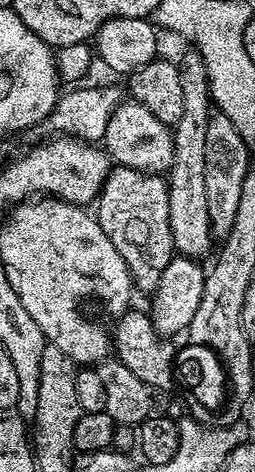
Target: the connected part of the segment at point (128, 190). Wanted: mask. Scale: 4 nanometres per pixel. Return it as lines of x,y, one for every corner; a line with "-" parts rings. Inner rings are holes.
113,166
95,200
94,214
102,225
102,233
106,233
114,249
122,253
135,290
155,292
166,265
174,258
167,182
156,173

